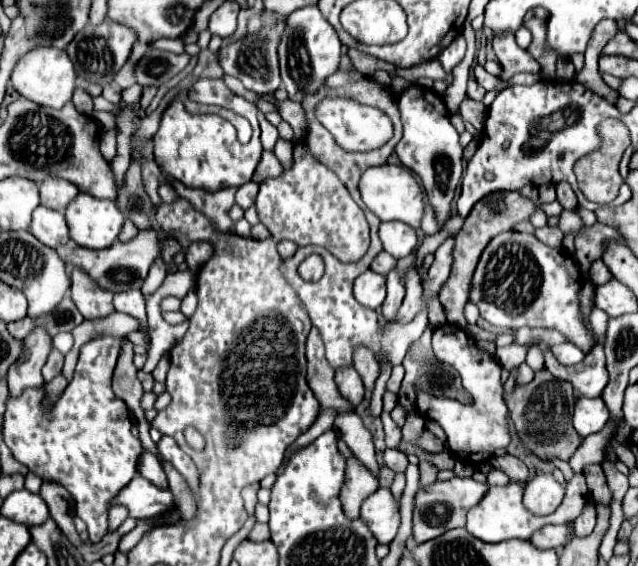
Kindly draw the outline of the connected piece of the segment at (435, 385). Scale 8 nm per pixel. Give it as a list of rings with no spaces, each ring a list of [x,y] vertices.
[[[427,329],[407,351],[405,359],[403,359],[403,367],[405,367],[405,379],[403,379],[403,387],[401,387],[401,393],[399,393],[399,403],[409,411],[409,413],[415,413],[415,389],[423,389],[427,393],[433,393],[433,395],[447,395],[447,397],[455,397],[457,401],[461,403],[469,403],[469,395],[465,393],[463,385],[461,385],[461,377],[457,371],[453,371],[449,365],[445,363],[439,363],[435,357],[433,357],[433,351],[431,351],[431,329]]]

